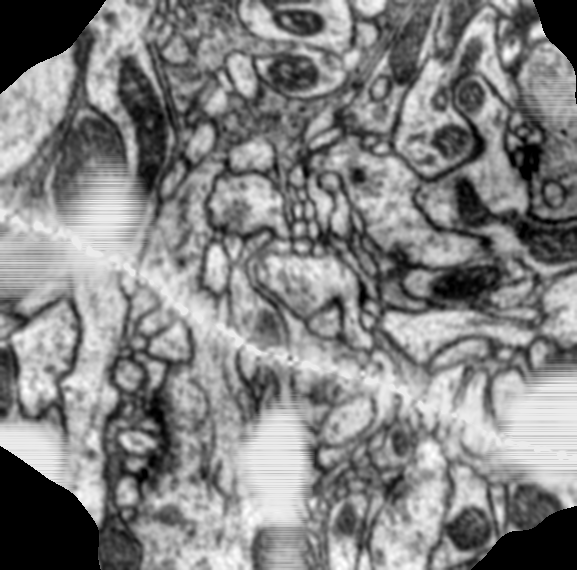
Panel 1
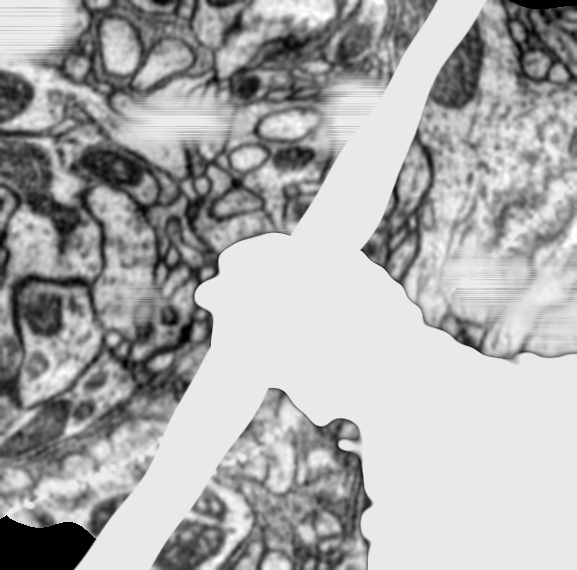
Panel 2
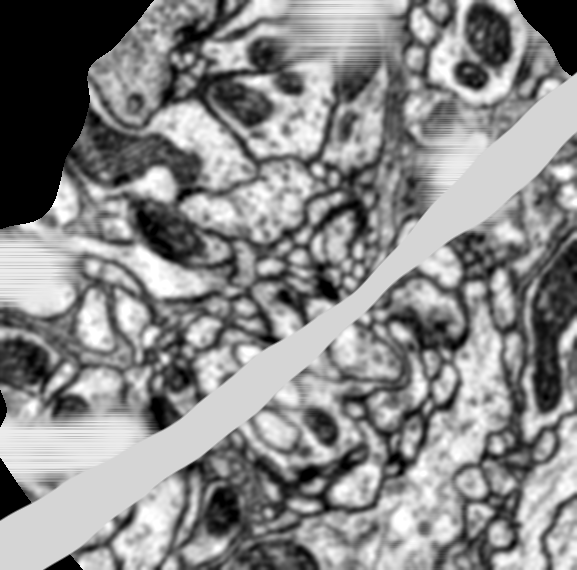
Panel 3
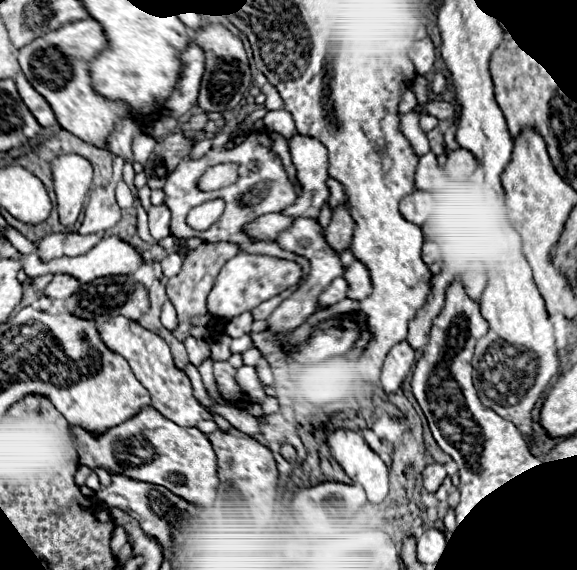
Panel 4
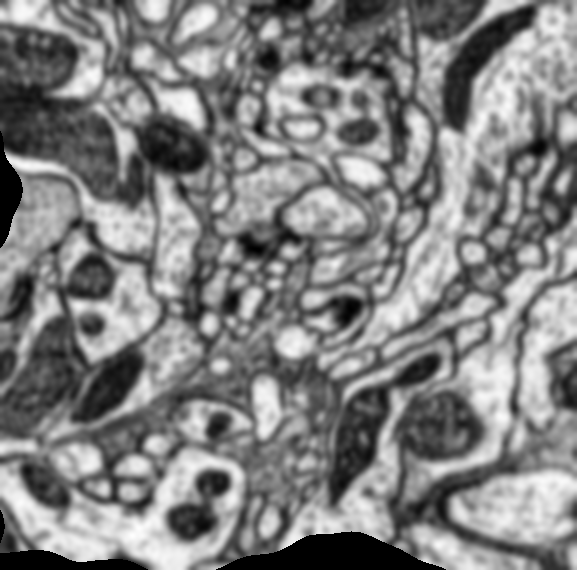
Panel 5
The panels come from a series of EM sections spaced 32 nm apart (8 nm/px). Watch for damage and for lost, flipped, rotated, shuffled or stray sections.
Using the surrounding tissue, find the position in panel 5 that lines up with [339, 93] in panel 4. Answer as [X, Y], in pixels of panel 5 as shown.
[473, 84]

